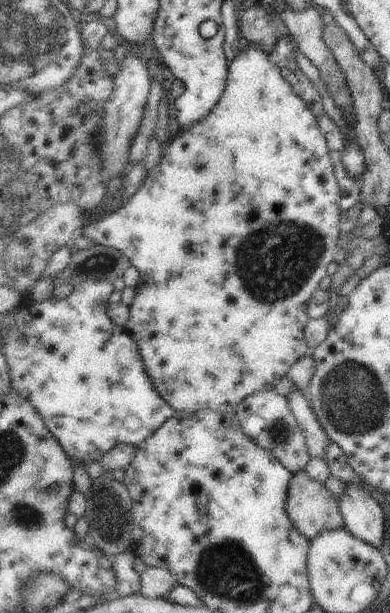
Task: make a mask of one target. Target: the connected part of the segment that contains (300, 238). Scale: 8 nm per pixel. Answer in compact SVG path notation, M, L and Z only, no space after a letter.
M249 44L241 48L236 59L232 61L229 85L213 113L205 117L203 122L179 130L164 151L161 162L148 173L143 185L129 202L83 230L95 243L114 246L127 253L133 265L140 271L140 283L136 298L130 306L131 318L126 327L141 347L145 367L154 385L176 411L193 415L204 415L208 411L236 412L241 403L251 395L276 390L298 361L308 355L309 343L305 333L312 320L309 314L310 304L314 294L320 289L320 283L328 275L330 263L342 251L342 196L336 164L332 161L328 139L322 131L319 119L316 119L306 100L296 93L293 83L288 81L272 55L264 48Z

